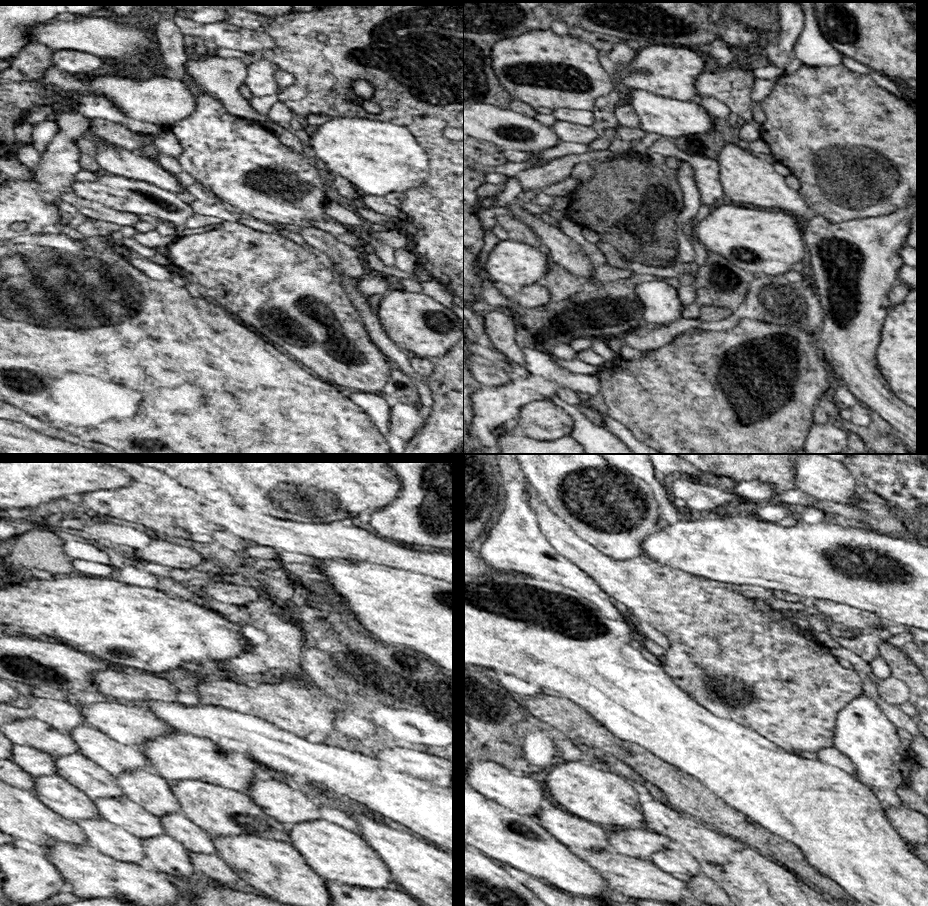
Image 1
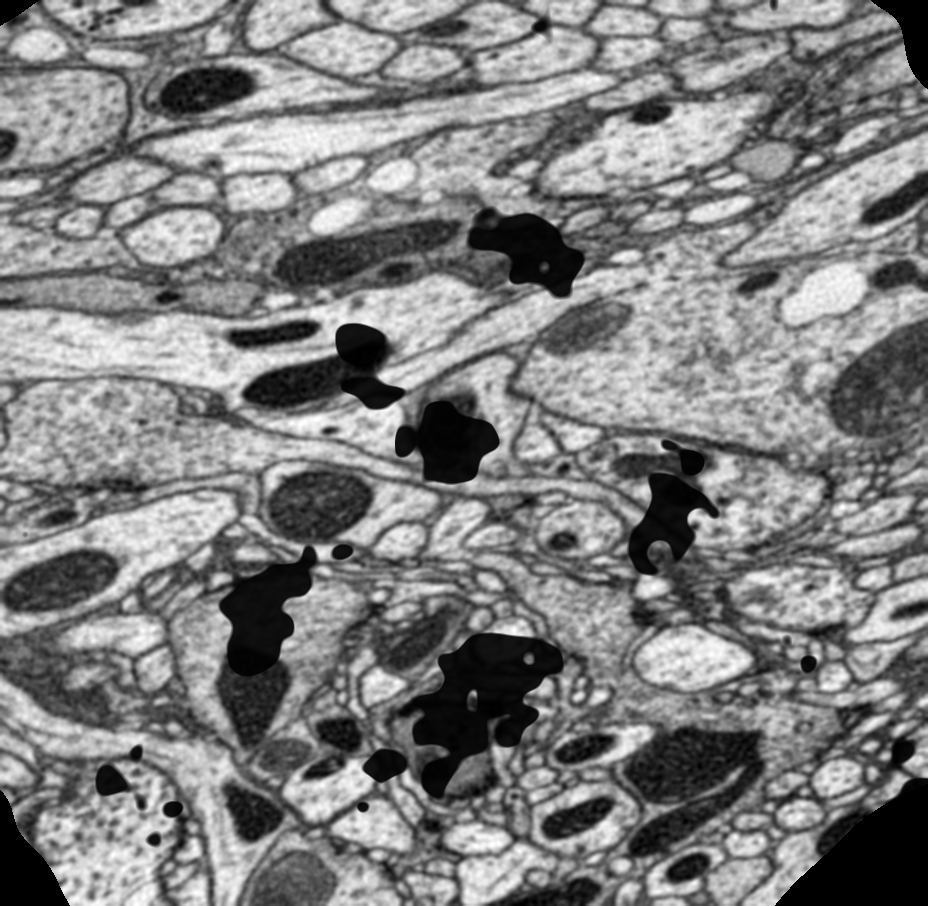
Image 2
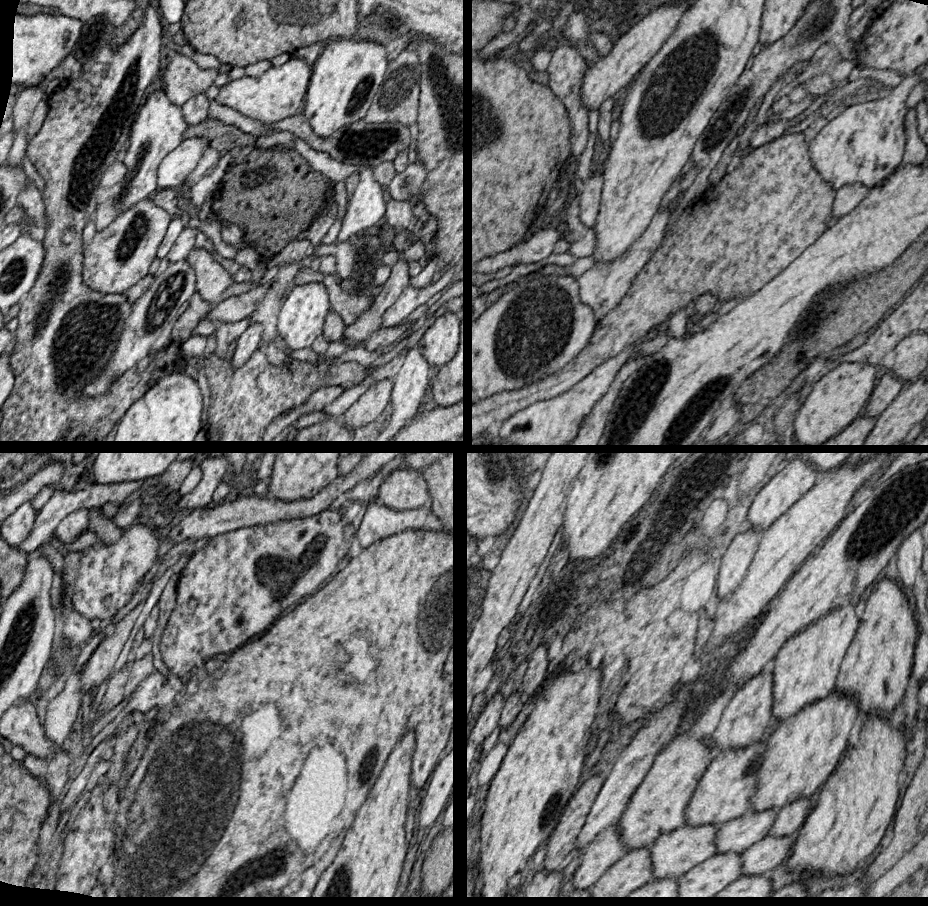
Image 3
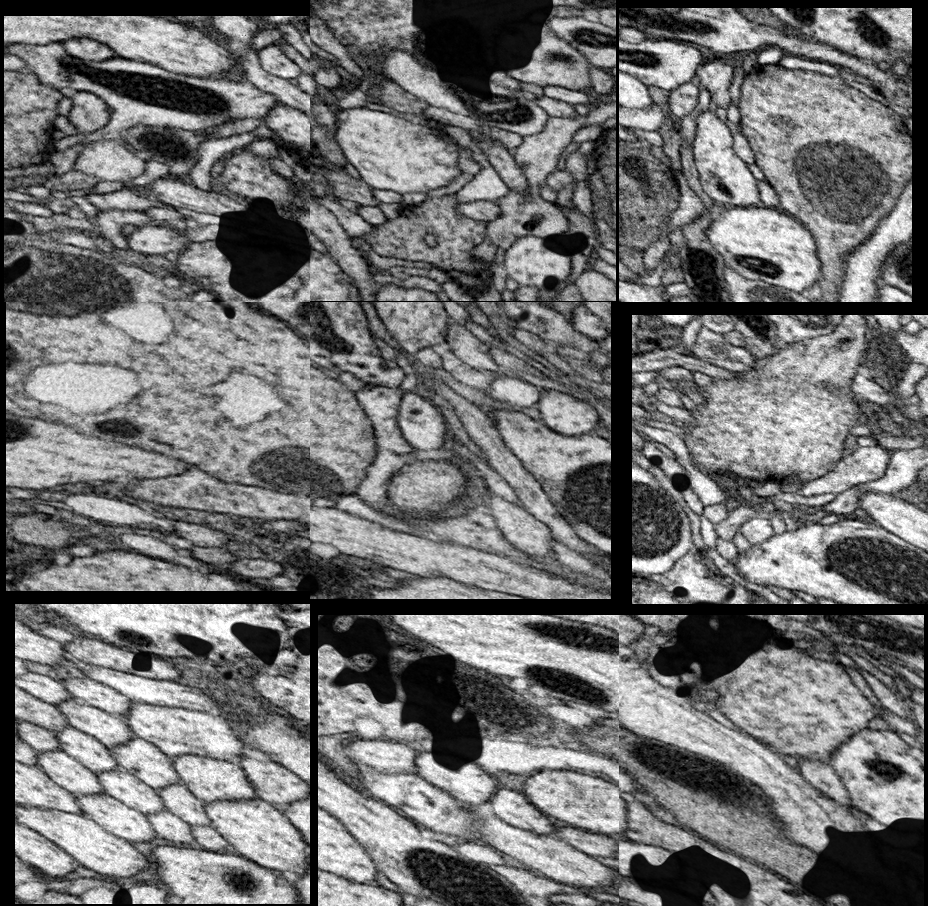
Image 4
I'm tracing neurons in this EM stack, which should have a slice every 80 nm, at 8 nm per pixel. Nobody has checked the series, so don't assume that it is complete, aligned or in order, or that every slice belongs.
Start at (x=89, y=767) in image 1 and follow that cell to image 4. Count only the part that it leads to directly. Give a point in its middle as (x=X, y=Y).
(x=88, y=750)

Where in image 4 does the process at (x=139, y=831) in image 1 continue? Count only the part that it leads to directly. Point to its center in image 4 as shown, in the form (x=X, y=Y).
(x=121, y=784)

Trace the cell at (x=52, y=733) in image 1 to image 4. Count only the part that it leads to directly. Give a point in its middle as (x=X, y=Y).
(x=21, y=706)

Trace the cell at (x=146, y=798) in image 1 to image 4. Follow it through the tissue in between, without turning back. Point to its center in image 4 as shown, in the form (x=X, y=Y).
(x=147, y=761)

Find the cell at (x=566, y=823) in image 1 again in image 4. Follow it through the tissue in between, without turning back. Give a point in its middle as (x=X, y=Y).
(x=508, y=806)

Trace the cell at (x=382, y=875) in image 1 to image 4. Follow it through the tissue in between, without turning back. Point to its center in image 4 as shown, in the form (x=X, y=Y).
(x=322, y=839)

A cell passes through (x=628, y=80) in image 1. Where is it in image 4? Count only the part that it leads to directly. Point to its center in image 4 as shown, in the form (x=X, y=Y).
(x=664, y=65)

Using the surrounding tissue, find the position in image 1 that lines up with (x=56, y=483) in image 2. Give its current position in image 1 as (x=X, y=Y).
(x=817, y=647)

